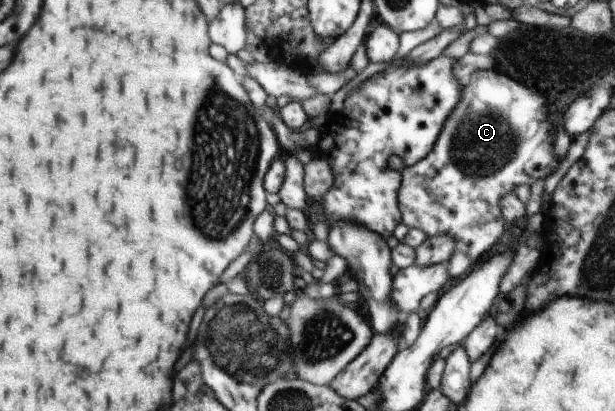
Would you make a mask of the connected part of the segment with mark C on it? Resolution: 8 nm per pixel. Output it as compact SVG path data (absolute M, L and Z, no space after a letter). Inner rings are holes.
M494 68L476 71L469 76L469 82L462 87L462 98L454 107L445 127L442 139L434 155L427 155L422 163L402 169L402 223L410 228L424 231L427 237L450 235L456 241L454 254L446 263L450 279L464 277L472 265L486 253L504 233L504 219L500 215L500 199L508 193L515 193L519 185L538 183L557 171L564 158L557 159L554 153L556 131L549 121L548 103L536 91L522 87L514 79Z

